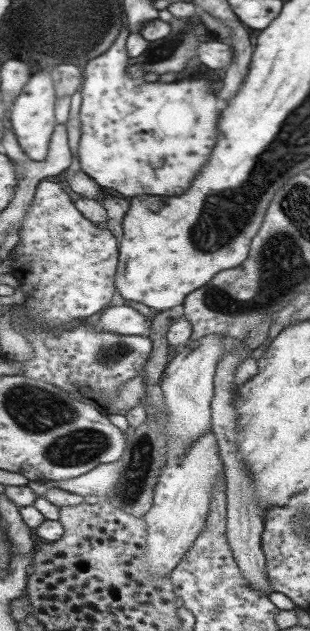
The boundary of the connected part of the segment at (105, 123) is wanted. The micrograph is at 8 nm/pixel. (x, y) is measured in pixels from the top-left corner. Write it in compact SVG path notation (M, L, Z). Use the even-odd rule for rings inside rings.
M124 29L124 37L120 37L120 41L116 41L116 45L112 45L112 49L108 49L102 56L96 57L96 61L90 61L83 71L82 84L82 103L80 108L80 131L82 135L79 141L79 162L83 173L92 177L100 188L114 189L125 197L136 197L136 195L182 195L194 181L194 177L198 175L198 171L202 169L202 165L206 165L206 161L210 159L210 153L216 145L218 139L218 111L222 111L222 107L214 105L214 97L212 97L212 81L206 79L184 79L184 81L176 81L176 83L148 83L144 79L132 79L128 77L126 69L128 69L128 51L126 51L126 35L128 29Z

